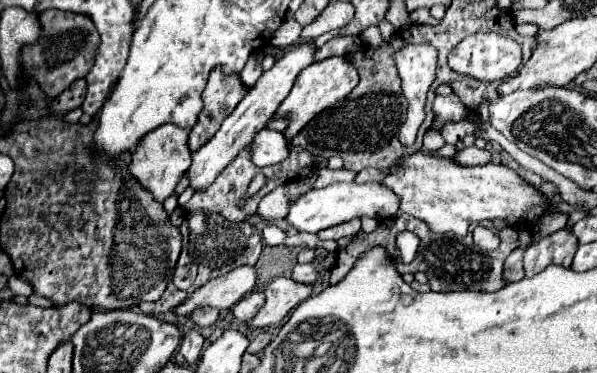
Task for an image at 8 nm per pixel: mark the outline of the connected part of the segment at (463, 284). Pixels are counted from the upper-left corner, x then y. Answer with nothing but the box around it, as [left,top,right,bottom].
[330,216,530,292]

